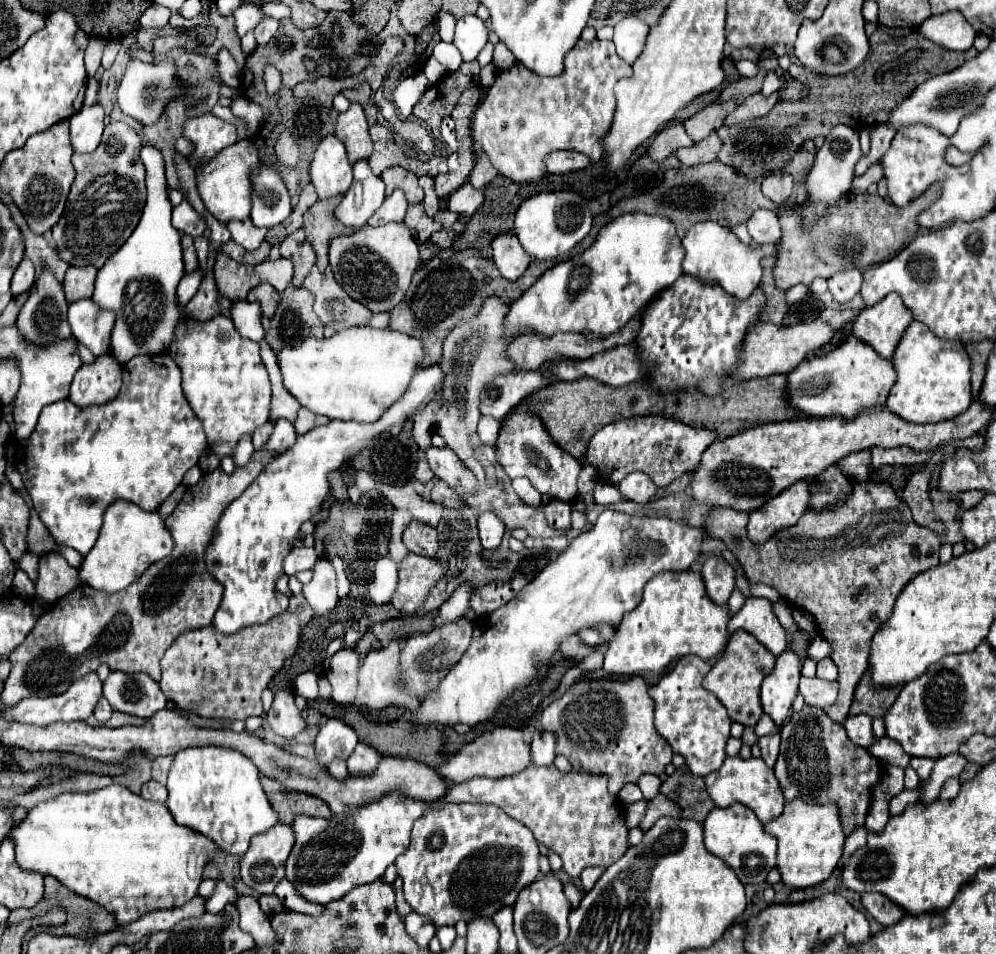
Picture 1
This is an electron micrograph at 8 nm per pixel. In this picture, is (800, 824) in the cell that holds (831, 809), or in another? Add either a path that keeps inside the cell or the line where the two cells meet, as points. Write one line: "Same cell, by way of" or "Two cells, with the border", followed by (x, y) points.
Same cell, by way of (815, 812)

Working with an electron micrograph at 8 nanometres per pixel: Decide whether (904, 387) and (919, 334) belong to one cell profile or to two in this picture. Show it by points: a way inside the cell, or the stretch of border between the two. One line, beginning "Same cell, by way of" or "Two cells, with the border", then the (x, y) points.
Same cell, by way of (915, 361)

